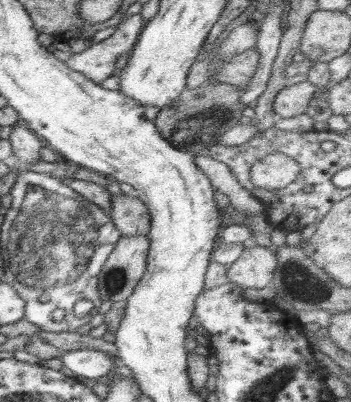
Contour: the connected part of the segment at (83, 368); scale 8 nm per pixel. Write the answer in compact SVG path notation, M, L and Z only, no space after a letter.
M97 349L64 352L61 355L64 370L75 378L95 379L108 375L113 369L111 355Z

